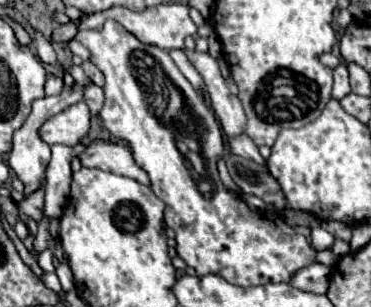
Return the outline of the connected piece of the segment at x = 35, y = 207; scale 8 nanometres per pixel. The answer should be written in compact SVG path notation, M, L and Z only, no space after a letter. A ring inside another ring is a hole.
M39 189L37 193L33 193L33 195L29 195L27 199L23 199L23 201L19 203L19 209L21 209L27 217L31 217L31 219L35 219L35 221L39 223L39 219L43 219L43 189Z

